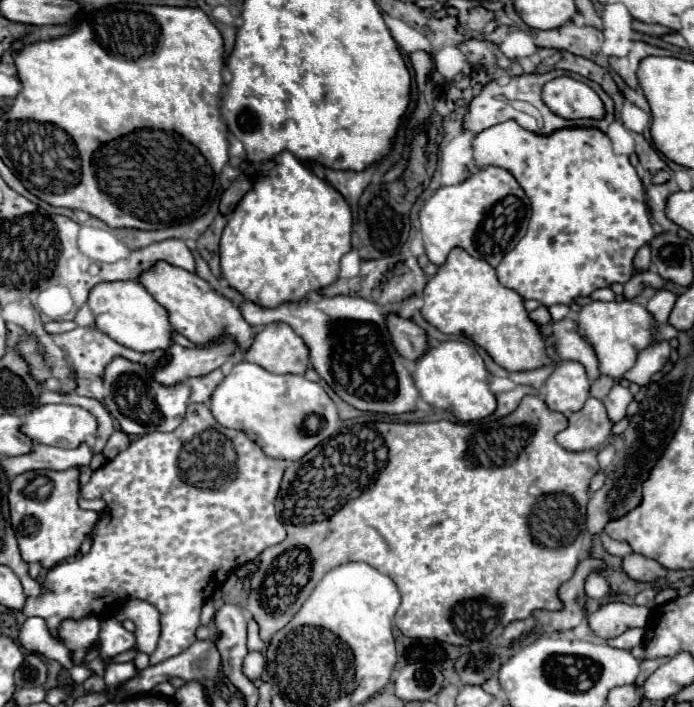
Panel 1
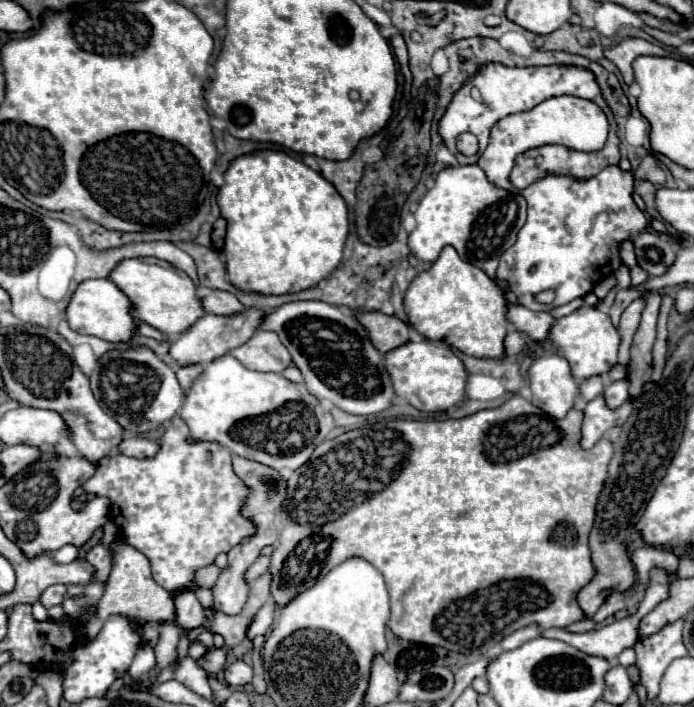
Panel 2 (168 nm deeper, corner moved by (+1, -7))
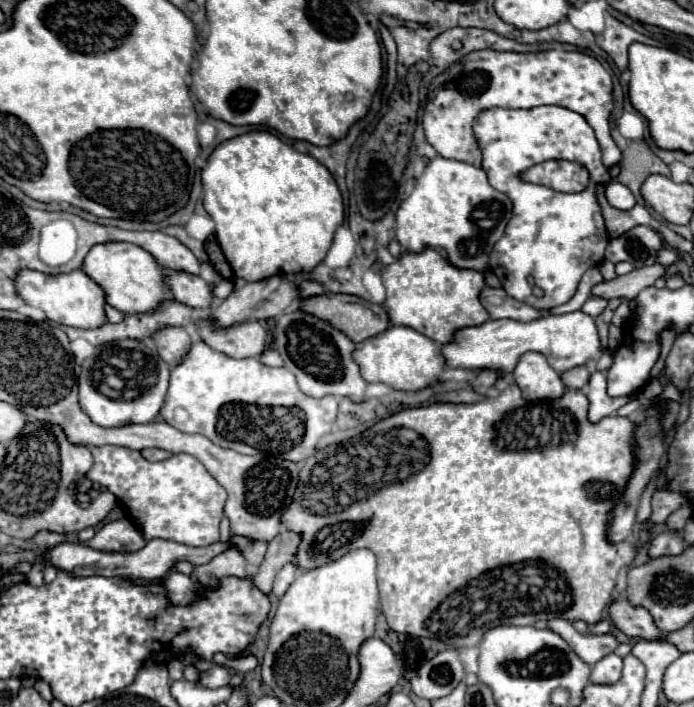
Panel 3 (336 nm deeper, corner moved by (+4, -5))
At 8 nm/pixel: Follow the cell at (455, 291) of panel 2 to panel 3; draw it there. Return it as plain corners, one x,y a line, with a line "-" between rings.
426,248
420,254
404,252
398,262
382,270
382,282
386,286
386,308
390,322
394,326
414,328
442,346
452,342
458,330
482,326
490,320
488,312
480,304
480,292
484,290
482,272
456,268
432,248

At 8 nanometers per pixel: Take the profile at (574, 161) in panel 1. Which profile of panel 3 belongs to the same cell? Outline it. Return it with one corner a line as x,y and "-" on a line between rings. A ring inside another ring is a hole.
538,106
530,110
492,108
478,116
474,134
482,148
482,168
486,170
492,188
508,194
514,202
512,222
508,222
504,238
490,254
490,270
500,278
504,290
512,298
526,302
536,310
548,310
568,302
574,296
582,274
604,262
604,250
608,246
608,232
596,188
600,184
610,184
614,178
602,164
594,128
582,114
564,106
-
550,159
584,164
590,172
586,190
580,194
564,194
520,180
524,166

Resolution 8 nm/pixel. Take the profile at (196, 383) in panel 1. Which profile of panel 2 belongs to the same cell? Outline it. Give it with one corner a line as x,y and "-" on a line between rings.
191,364
191,366
179,366
177,368
175,374
177,374
177,380
179,380
179,384
181,384
181,388
185,392
193,384
193,380
203,372
203,368
205,368
205,364

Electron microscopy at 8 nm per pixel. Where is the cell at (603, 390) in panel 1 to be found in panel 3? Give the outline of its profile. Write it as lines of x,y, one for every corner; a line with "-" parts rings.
578,366
578,368
572,368
572,370
564,372
562,378
564,378
566,388
582,390
582,388
588,384
588,380
590,380
590,372
588,372
586,366

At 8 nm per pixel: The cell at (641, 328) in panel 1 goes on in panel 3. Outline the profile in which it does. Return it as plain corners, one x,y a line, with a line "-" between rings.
582,310
562,314
562,316
542,316
532,322
518,320
488,320
482,326
464,328
456,334
452,344
442,346
442,354
446,358
446,366
450,368
492,368
498,374
510,374
520,356
536,350
548,358
548,364
556,372
566,372
576,366
584,366
588,360
598,360
604,350
600,348
598,328
592,316

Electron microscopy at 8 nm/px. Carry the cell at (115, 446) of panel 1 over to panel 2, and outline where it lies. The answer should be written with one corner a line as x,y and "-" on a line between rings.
125,438
117,450
133,458
153,458
159,452
159,446
157,442
147,440
147,438

